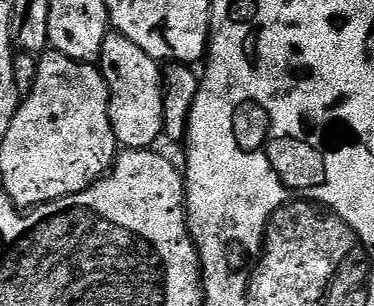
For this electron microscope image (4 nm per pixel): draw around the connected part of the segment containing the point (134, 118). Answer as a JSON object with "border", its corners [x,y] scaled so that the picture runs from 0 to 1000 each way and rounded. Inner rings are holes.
{"border":[[[299,98],[270,144],[262,219],[289,284],[289,382],[313,474],[404,487],[436,435],[436,261],[430,212],[358,137]]]}

